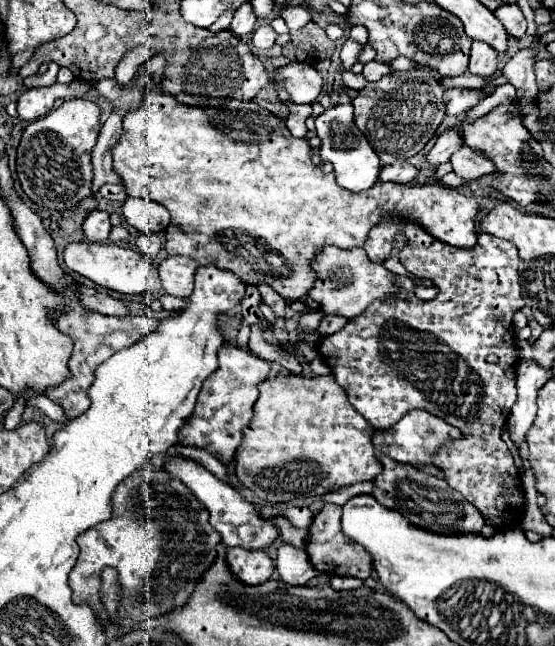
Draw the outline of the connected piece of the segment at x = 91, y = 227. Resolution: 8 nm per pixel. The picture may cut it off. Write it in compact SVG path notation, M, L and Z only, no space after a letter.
M93 210L83 222L83 232L91 242L105 242L111 232L109 214L101 210Z

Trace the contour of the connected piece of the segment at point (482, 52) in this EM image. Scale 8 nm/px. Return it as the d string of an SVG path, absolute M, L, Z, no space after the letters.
M473 42L469 72L477 76L485 76L485 78L493 76L497 72L497 52L489 44Z

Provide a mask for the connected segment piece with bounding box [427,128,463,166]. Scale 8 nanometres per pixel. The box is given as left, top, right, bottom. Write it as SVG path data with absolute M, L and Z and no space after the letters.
M447 128L435 142L433 150L429 152L427 160L431 166L439 166L441 162L447 162L457 150L463 148L463 140L461 134L455 128Z

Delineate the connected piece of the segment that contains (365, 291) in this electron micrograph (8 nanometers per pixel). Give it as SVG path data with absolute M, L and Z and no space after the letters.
M323 248L321 256L313 262L313 270L317 272L315 288L309 292L309 298L321 304L323 312L329 314L341 314L345 318L359 316L365 312L365 308L375 302L395 302L401 288L397 286L395 278L397 274L389 272L383 264L375 264L365 256L365 250L351 248L351 250L339 250L339 248Z

